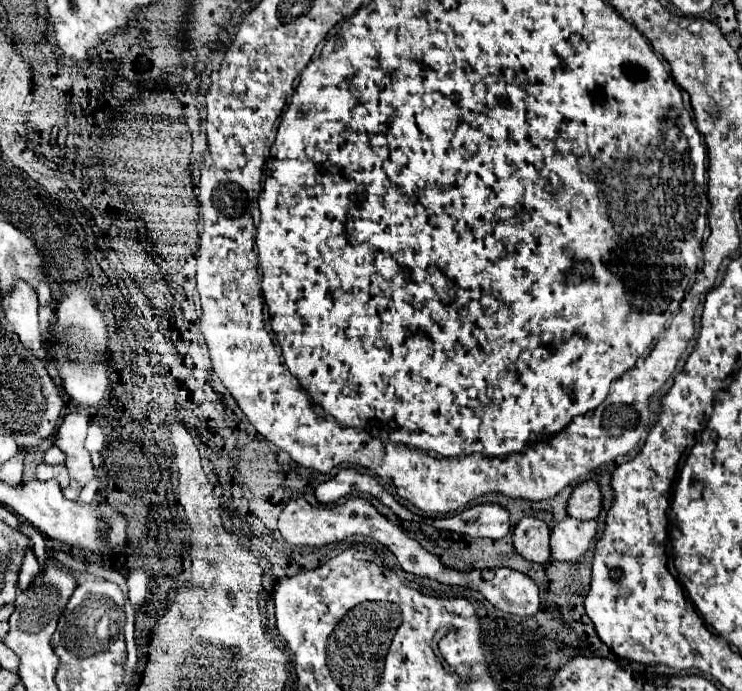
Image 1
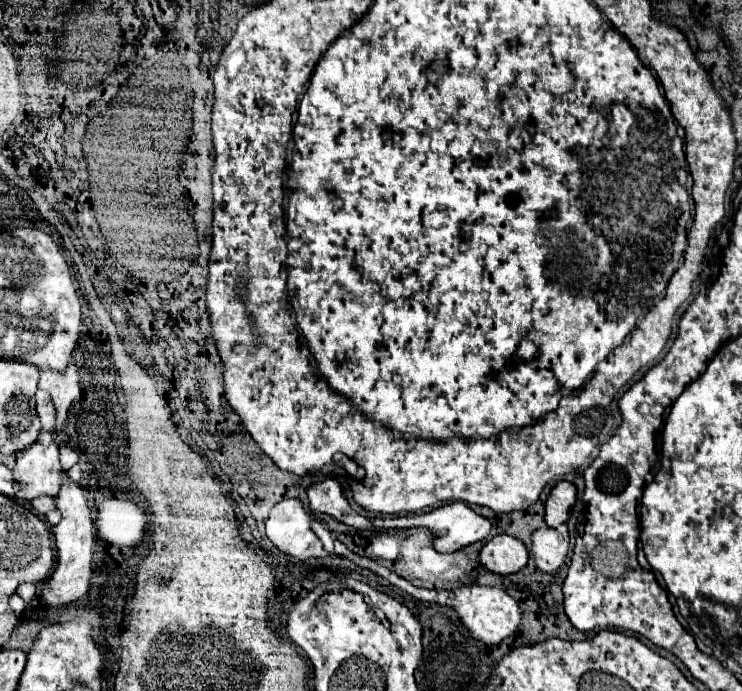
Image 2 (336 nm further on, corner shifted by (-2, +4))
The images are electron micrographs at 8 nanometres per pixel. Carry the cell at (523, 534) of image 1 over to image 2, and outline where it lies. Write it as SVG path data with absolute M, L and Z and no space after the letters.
M506 533L492 537L480 551L480 563L500 575L520 571L528 563L528 557L526 545Z

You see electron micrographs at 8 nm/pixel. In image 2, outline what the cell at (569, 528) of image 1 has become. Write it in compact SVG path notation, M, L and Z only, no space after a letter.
M560 525L556 529L552 527L540 527L532 535L532 559L540 571L552 573L556 571L568 553L568 527Z

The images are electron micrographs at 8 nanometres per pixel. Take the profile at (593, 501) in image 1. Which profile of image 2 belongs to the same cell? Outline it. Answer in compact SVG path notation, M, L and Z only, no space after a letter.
M560 481L546 499L546 523L558 527L570 519L570 509L576 503L576 485Z

